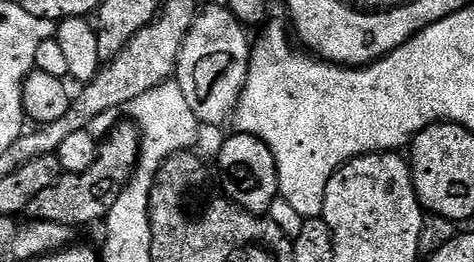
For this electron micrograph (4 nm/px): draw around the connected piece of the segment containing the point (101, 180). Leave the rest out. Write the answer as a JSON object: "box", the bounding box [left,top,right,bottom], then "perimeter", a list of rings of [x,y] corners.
{"box":[27,123,141,224],"perimeter":[[[132,123],[117,124],[110,130],[110,140],[101,140],[95,162],[82,172],[65,172],[58,175],[53,184],[45,190],[39,190],[35,198],[31,198],[27,209],[29,220],[46,220],[49,223],[66,224],[93,224],[104,221],[105,215],[115,206],[115,198],[137,171],[137,159],[141,156],[141,136]]]}

